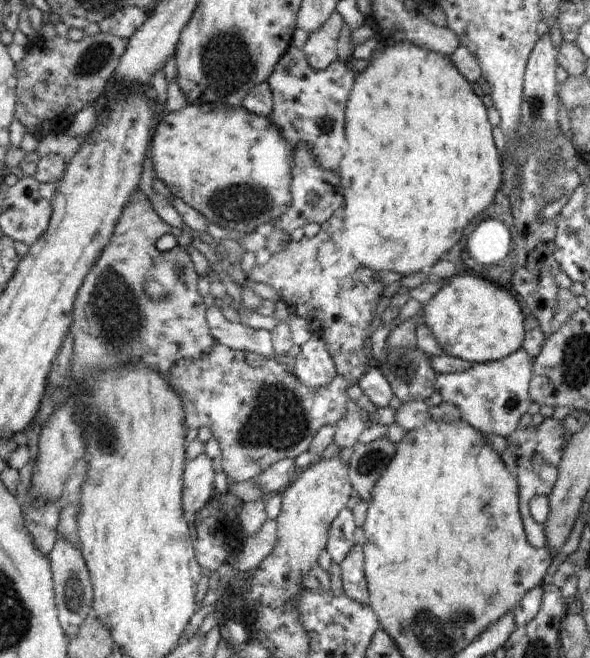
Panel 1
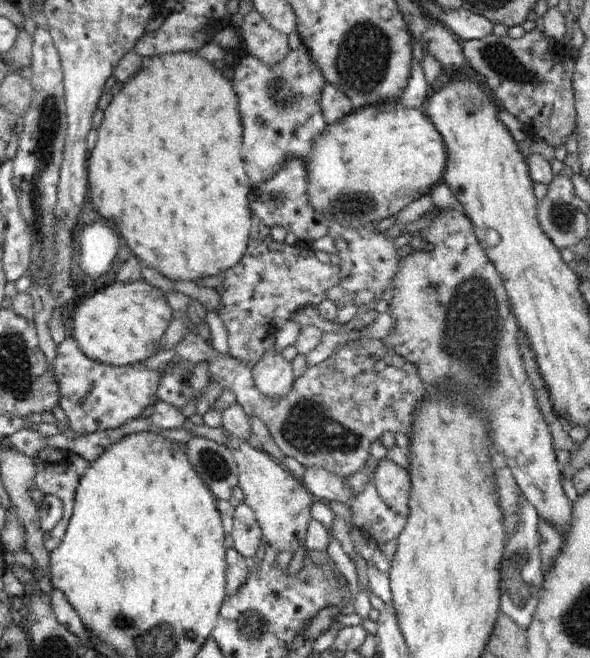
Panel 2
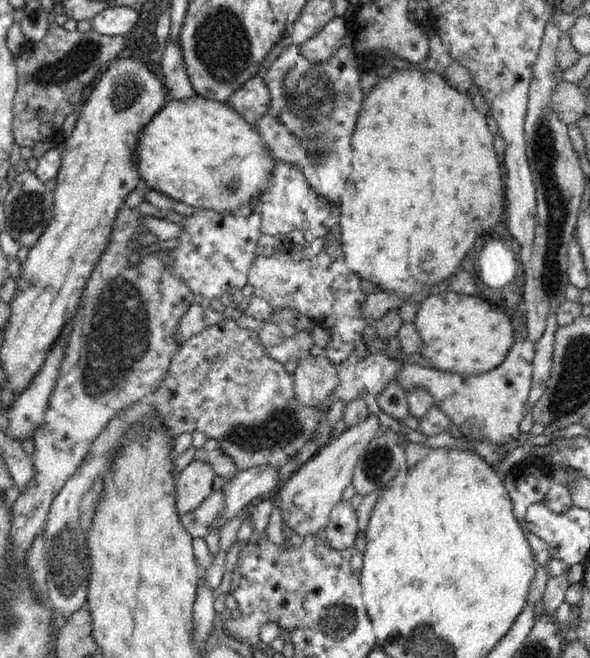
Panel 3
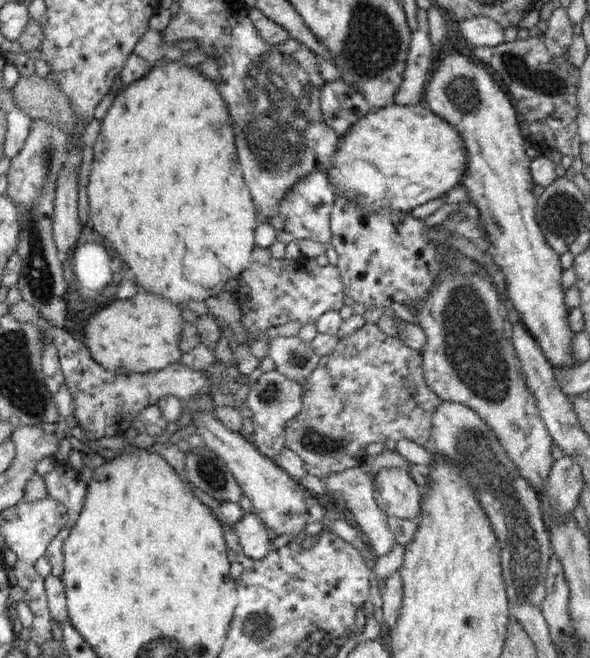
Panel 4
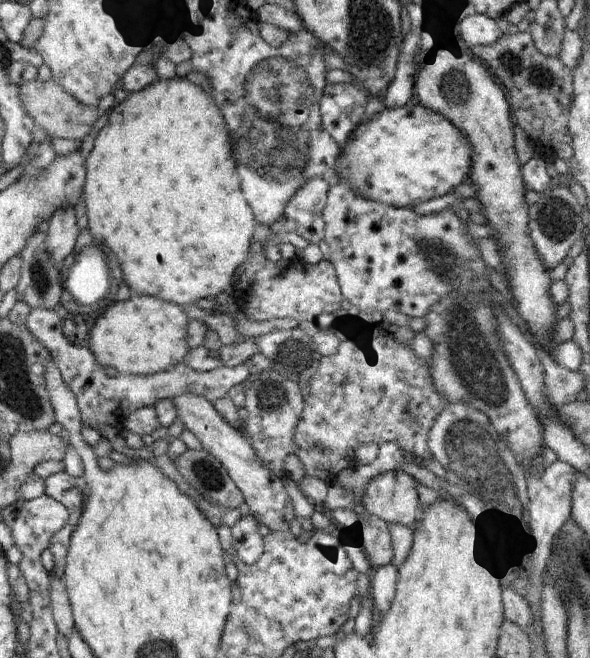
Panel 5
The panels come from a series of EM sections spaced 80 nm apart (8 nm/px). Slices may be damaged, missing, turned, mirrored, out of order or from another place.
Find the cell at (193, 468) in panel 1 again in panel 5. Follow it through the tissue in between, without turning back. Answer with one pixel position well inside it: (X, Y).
(393, 497)

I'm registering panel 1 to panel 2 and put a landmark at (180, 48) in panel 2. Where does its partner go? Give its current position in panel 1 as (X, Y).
(409, 48)

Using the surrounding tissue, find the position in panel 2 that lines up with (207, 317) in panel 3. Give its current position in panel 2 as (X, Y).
(381, 323)

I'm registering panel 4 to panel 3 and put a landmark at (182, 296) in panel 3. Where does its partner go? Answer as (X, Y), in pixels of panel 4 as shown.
(409, 301)

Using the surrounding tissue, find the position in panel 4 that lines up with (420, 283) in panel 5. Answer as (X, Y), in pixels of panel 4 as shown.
(424, 282)

